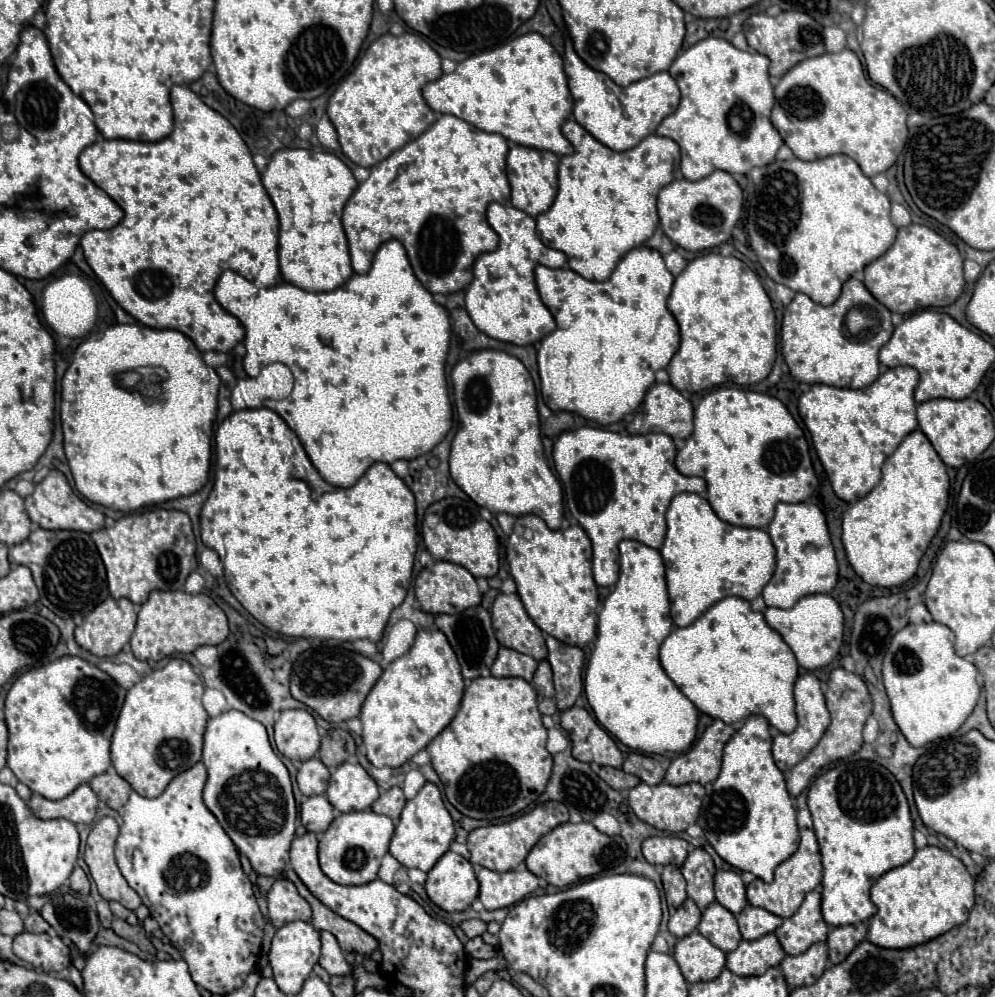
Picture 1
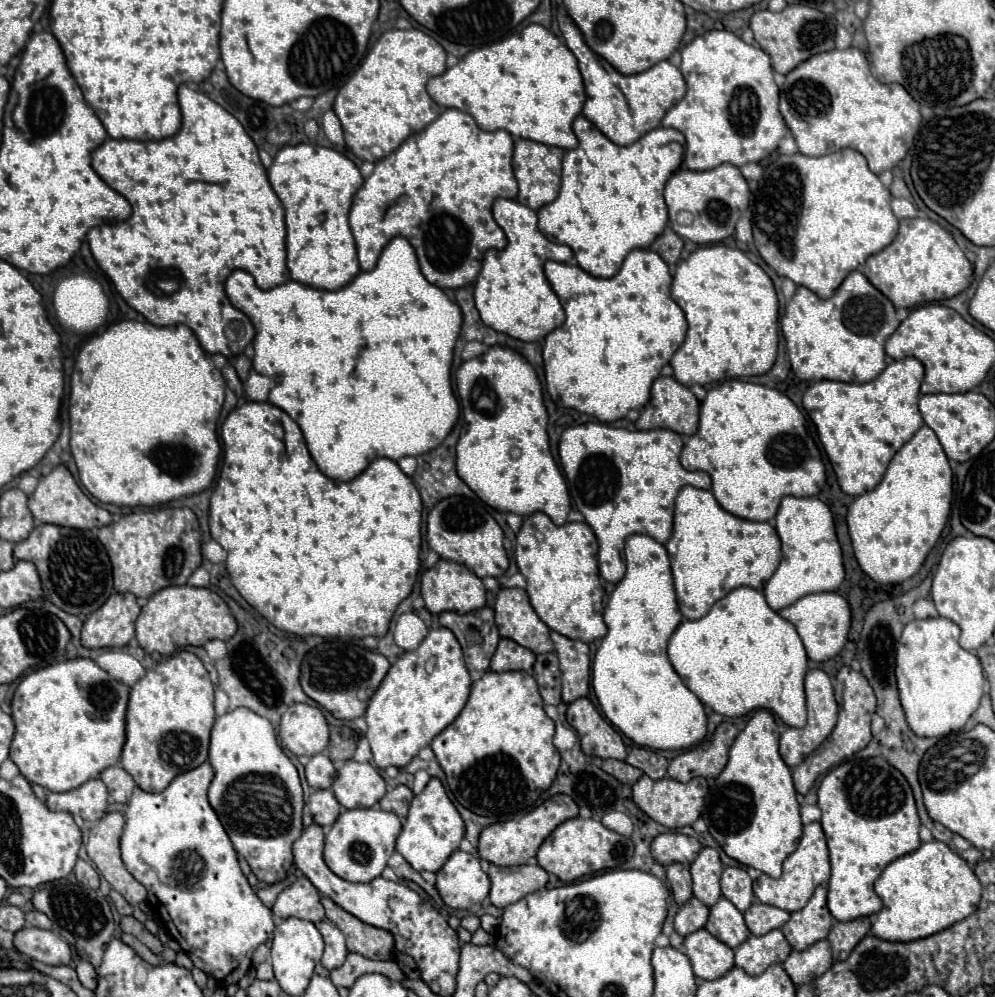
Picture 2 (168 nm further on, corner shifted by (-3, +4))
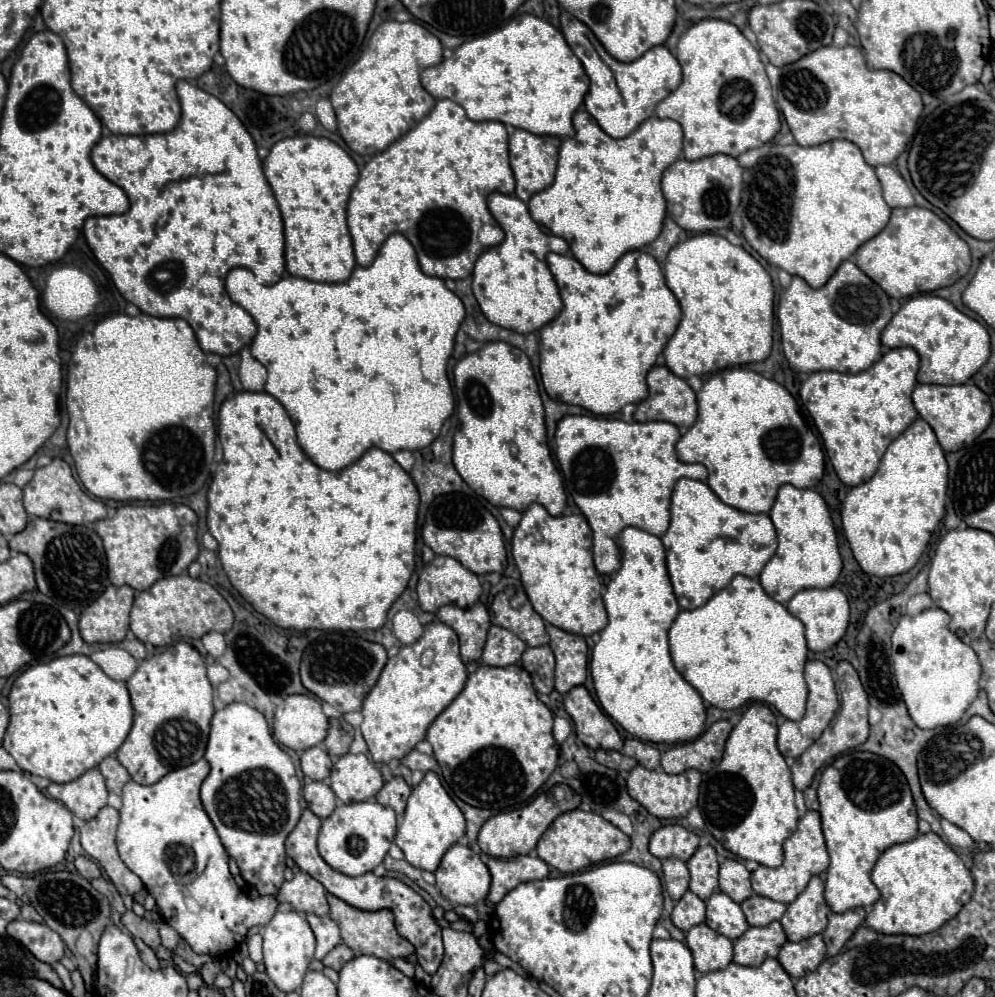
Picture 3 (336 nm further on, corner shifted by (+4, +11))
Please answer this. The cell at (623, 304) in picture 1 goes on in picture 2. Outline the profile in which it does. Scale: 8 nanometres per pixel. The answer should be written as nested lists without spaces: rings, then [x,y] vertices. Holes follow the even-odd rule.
[[[634,249],[610,279],[598,279],[578,265],[556,261],[546,261],[544,273],[566,315],[564,325],[544,341],[544,375],[552,401],[558,407],[594,415],[602,423],[622,419],[630,409],[642,409],[654,379],[682,345],[688,329],[684,311],[670,297],[668,265],[650,249]]]

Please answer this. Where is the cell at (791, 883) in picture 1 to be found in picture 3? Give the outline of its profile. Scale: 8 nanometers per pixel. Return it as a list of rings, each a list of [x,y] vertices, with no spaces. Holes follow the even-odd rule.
[[[809,810],[809,812],[799,820],[797,830],[785,840],[783,850],[785,850],[785,860],[783,860],[783,864],[781,864],[779,868],[759,866],[759,868],[751,874],[751,884],[753,884],[753,890],[755,890],[759,896],[765,896],[765,898],[771,898],[771,900],[789,904],[789,902],[793,902],[793,900],[805,890],[807,882],[809,882],[813,876],[819,876],[819,874],[825,872],[827,866],[829,866],[829,854],[827,854],[825,838],[823,838],[823,832],[821,832],[819,812]]]

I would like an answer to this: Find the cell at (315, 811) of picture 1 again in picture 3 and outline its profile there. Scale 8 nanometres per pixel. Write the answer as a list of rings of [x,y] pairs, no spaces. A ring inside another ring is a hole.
[[[309,782],[309,784],[305,784],[303,792],[305,792],[307,806],[319,818],[327,818],[335,810],[337,798],[335,798],[335,794],[327,782]]]

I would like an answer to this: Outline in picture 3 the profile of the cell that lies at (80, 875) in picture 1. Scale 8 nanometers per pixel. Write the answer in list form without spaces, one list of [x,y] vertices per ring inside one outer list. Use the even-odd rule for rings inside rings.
[[[79,856],[79,858],[75,858],[75,866],[77,866],[77,872],[79,872],[83,878],[87,878],[87,880],[93,880],[93,878],[99,878],[99,876],[101,876],[101,870],[99,870],[97,862],[91,860],[91,858]]]

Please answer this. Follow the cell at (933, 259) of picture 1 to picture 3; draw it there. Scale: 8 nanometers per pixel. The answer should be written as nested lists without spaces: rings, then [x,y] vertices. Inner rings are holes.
[[[917,205],[907,208],[893,208],[889,224],[871,240],[861,244],[855,254],[855,264],[879,284],[891,298],[913,296],[919,292],[933,292],[951,286],[971,268],[971,254],[965,240],[941,220],[935,212]]]

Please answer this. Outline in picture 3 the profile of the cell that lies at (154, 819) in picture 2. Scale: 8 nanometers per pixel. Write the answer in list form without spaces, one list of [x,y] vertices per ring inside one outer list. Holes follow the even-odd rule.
[[[201,758],[169,772],[151,786],[141,786],[131,779],[123,786],[123,794],[122,790],[121,794],[108,790],[106,806],[119,812],[117,854],[155,896],[163,920],[191,944],[193,952],[229,956],[245,940],[251,926],[269,924],[279,902],[275,896],[249,898],[237,888],[229,872],[229,856],[199,798],[199,786],[207,774],[209,764]]]

